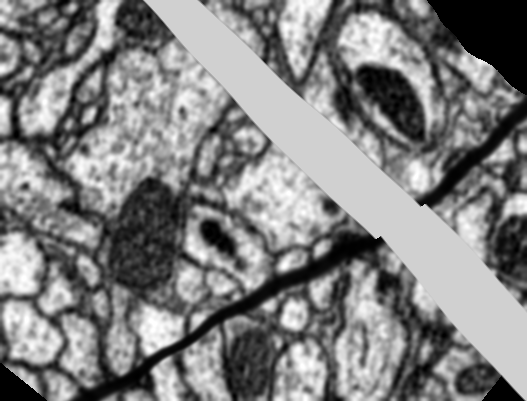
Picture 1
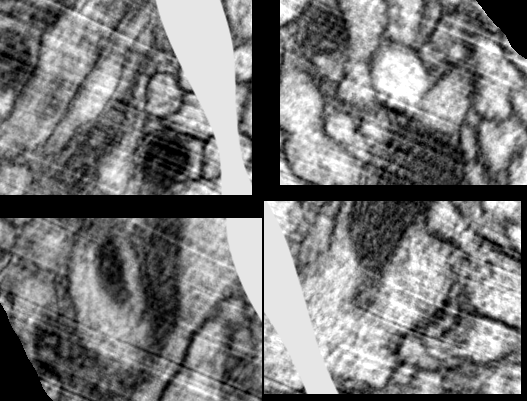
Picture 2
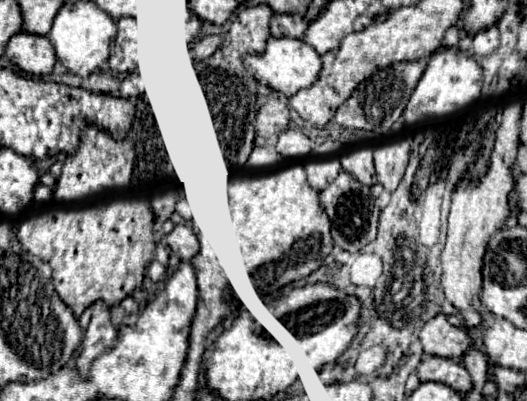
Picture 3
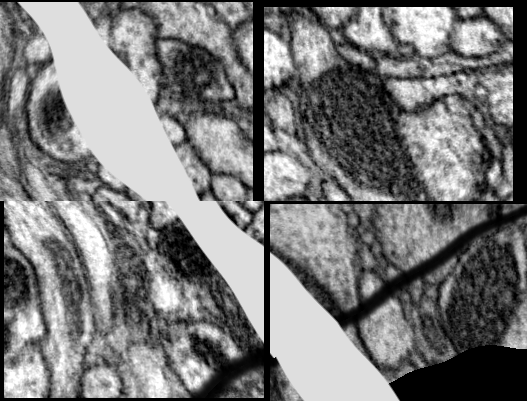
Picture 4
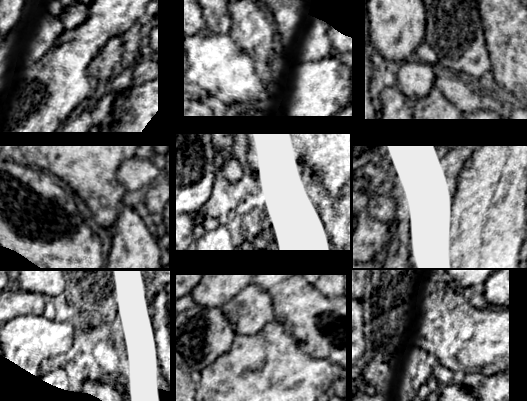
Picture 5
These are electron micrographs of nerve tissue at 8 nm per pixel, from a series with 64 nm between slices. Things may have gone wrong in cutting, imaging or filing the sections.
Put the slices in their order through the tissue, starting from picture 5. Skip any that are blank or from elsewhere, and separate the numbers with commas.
5, 1, 3, 2, 4

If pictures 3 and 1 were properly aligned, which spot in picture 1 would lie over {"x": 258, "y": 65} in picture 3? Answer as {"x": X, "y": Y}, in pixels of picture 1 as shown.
{"x": 149, "y": 321}

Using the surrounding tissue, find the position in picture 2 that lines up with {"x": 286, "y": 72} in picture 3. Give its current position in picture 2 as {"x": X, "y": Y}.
{"x": 400, "y": 89}

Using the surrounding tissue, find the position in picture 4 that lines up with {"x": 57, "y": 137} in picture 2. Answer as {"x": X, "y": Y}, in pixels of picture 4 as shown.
{"x": 100, "y": 311}

